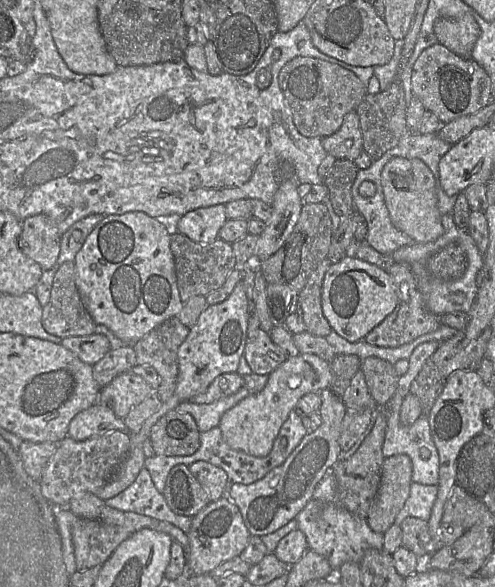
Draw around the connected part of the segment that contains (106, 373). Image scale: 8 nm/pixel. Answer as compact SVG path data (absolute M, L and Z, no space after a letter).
M133 345L108 351L93 365L93 377L101 388L108 385L118 375L137 365Z

